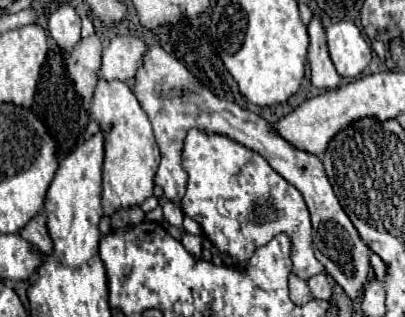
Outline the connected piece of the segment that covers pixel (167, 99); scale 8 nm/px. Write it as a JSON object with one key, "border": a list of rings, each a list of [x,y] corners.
{"border":[[[147,45],[147,57],[143,57],[143,65],[135,75],[133,93],[153,125],[155,141],[161,151],[161,163],[155,175],[155,185],[163,189],[169,201],[179,203],[185,195],[187,171],[181,165],[181,151],[187,131],[203,129],[203,133],[223,133],[225,137],[231,137],[235,143],[241,143],[257,151],[283,179],[287,179],[291,185],[295,185],[301,191],[311,213],[315,257],[323,263],[329,275],[345,289],[349,299],[355,299],[363,291],[363,287],[369,281],[371,249],[361,241],[357,229],[341,209],[331,189],[331,183],[325,175],[323,163],[315,155],[299,151],[293,145],[289,145],[285,139],[275,135],[273,127],[259,115],[241,109],[237,103],[215,97],[185,69],[185,65],[181,65],[159,45]]]}

